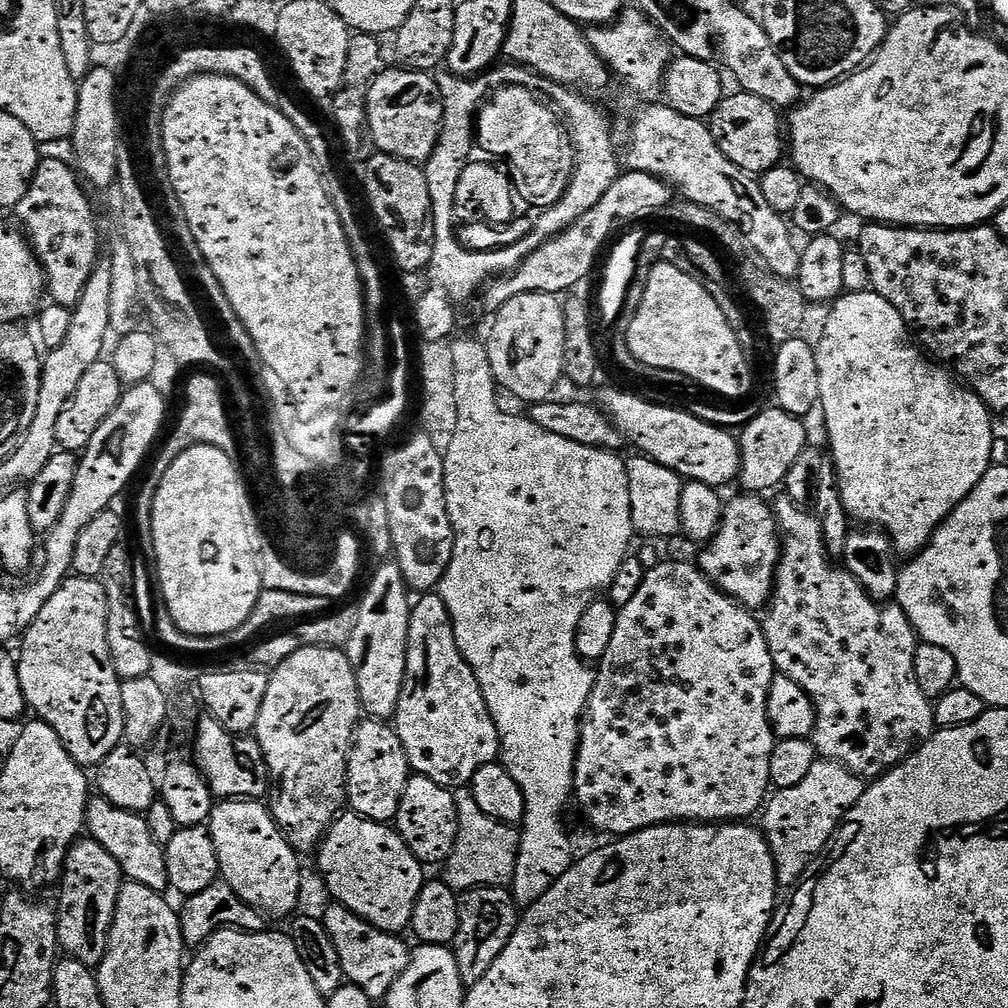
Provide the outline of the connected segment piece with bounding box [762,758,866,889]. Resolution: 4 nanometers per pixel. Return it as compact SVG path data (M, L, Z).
M817 758L814 766L810 766L810 774L806 774L806 778L802 778L802 782L798 782L798 786L781 788L775 793L776 797L773 795L767 801L762 812L762 817L764 816L762 831L772 851L776 867L776 882L781 889L788 887L791 889L793 886L799 885L805 870L828 847L832 837L836 835L836 829L840 827L844 815L860 801L865 787L865 781L861 777L855 776L846 765L839 764L837 760Z

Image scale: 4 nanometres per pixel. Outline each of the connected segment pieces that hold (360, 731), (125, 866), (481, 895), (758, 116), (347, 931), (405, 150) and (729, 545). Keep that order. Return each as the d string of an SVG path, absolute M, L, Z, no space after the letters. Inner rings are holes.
M361 719L352 735L352 749L348 752L347 807L356 815L377 820L380 824L395 821L409 775L406 750L395 727L383 720Z
M103 798L89 799L86 832L91 839L100 843L102 850L113 856L114 862L118 862L131 883L141 884L161 894L169 891L165 845L154 842L154 834L150 834L148 821L141 813L122 810L114 806L114 802Z
M507 887L474 888L463 893L454 951L458 974L465 986L474 985L486 978L486 970L490 970L490 966L494 966L494 958L506 950L506 942L510 942L517 923L518 905Z
M736 90L733 96L725 95L720 105L712 112L710 127L718 150L744 172L761 177L771 168L781 167L786 156L786 128L778 109L757 94Z
M332 902L329 905L324 914L322 913L322 921L333 940L334 949L338 950L338 958L342 958L345 981L366 990L366 994L374 1002L383 1001L388 995L390 986L394 986L402 970L406 970L410 944L400 940L404 938L399 935L375 928L373 924L366 922L342 904Z
M395 66L389 70L384 70L372 80L370 86L370 94L368 95L368 136L370 140L376 143L375 147L381 152L390 154L394 158L402 158L403 160L409 160L412 164L423 165L425 160L430 158L430 154L434 154L434 146L440 140L440 125L444 122L444 101L440 99L440 91L436 85L435 79L427 72L409 72L407 68L403 66Z
M739 494L724 505L722 522L716 531L716 537L699 549L698 567L715 588L720 588L732 600L738 601L749 610L763 609L772 599L772 585L776 578L776 567L780 564L782 541L780 529L776 526L776 514L771 503L767 504L760 494Z

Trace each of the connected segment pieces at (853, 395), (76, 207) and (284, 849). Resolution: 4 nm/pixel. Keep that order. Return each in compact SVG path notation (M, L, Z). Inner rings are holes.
M874 291L849 292L831 305L832 313L820 332L820 344L815 345L818 362L818 386L820 387L819 411L824 411L824 428L828 431L828 444L832 447L830 459L836 468L836 489L842 494L842 506L846 506L849 517L864 526L880 529L892 539L892 547L901 557L912 558L932 541L932 536L959 504L982 482L991 465L991 442L993 413L982 403L971 388L965 386L947 367L929 358L910 339L910 329L902 314Z
M41 159L26 190L26 198L16 204L14 215L20 219L19 227L44 268L46 292L51 303L75 309L101 259L100 228L84 193L85 185L77 169L69 161L68 164L64 160Z
M221 800L213 807L212 818L206 827L218 854L219 879L228 884L242 902L257 908L268 918L291 917L297 911L301 857L276 825L267 803L260 800Z

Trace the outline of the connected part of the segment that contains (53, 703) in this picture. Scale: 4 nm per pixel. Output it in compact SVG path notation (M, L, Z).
M73 575L38 610L38 618L22 633L24 645L18 651L18 678L22 686L24 703L34 711L35 719L46 722L62 738L62 746L85 770L95 769L124 739L124 711L120 676L110 658L110 638L106 632L108 603L106 590L99 579Z

